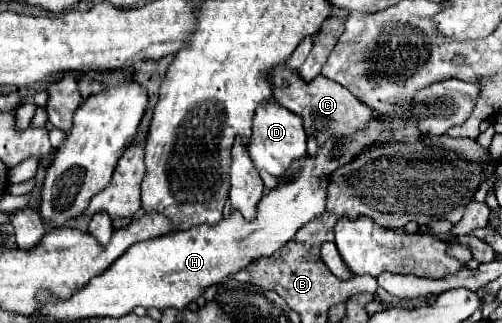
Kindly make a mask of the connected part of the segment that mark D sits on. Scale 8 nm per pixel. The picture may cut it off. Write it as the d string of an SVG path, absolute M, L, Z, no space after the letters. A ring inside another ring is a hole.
M276 101L262 103L254 113L248 151L258 171L268 171L274 177L282 177L294 159L302 159L306 155L306 131L302 125L302 117L294 115L292 111L278 105Z

